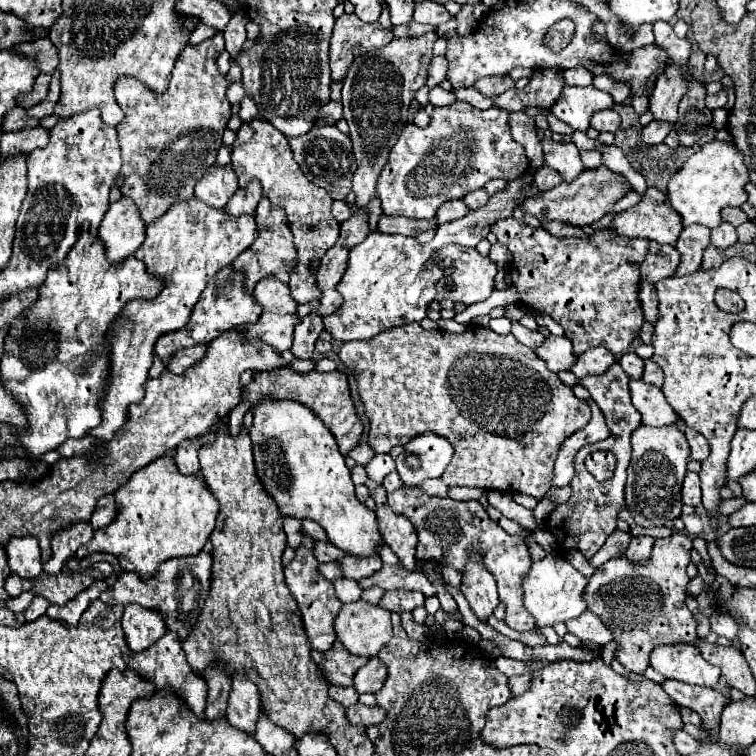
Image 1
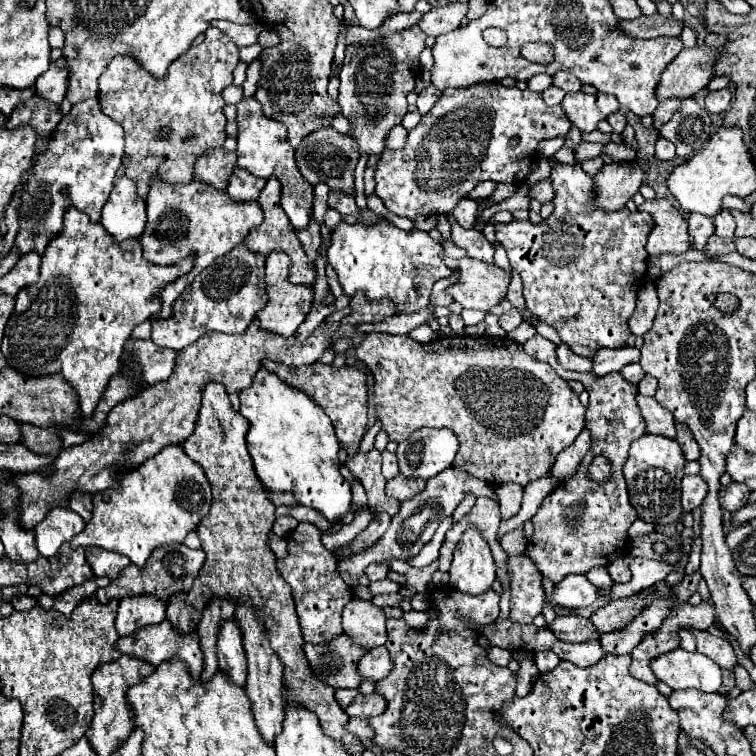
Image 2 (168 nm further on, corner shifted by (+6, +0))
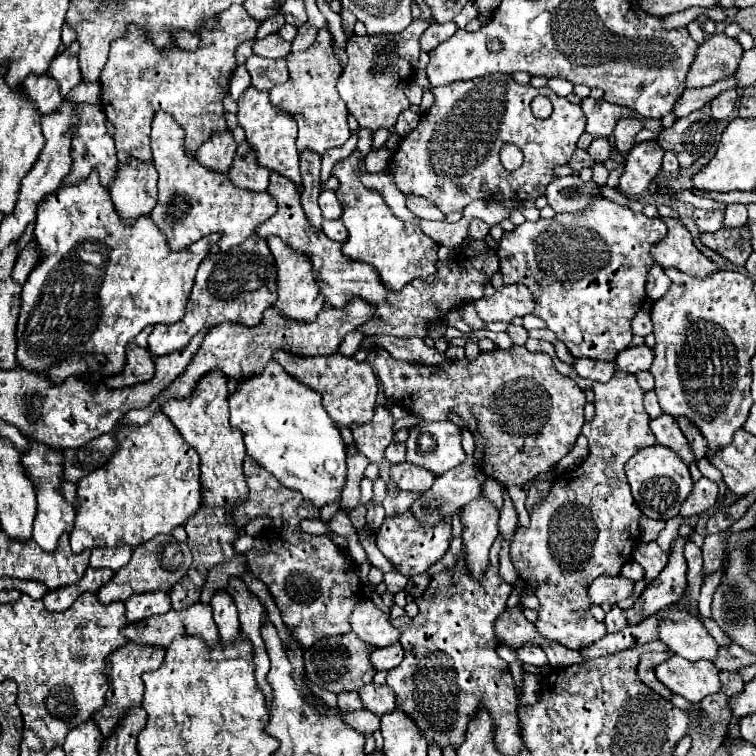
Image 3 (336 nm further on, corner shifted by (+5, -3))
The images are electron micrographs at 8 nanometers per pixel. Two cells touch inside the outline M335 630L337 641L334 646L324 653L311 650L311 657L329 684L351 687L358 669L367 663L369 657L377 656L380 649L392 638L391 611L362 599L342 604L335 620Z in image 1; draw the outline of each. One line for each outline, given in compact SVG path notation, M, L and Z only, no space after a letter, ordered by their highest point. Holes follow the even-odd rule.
M359 599L342 604L335 620L337 641L353 655L377 656L392 638L391 611Z
M335 641L329 651L311 650L311 657L326 681L334 686L351 687L355 673L367 663L368 658L349 653L340 642Z

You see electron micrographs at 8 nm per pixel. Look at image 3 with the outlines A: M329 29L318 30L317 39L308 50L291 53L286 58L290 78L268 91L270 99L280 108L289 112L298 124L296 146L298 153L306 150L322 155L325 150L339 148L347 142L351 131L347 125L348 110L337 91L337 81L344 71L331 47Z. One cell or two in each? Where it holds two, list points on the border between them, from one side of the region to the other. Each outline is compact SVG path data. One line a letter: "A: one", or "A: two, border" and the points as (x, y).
A: one

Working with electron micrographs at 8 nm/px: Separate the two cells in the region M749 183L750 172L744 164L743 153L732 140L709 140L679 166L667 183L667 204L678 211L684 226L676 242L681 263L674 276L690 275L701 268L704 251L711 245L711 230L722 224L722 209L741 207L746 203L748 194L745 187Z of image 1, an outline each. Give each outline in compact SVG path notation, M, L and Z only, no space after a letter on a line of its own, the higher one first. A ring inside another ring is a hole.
M715 138L690 155L667 183L667 204L678 211L684 227L692 224L705 225L714 230L722 224L721 211L725 207L741 207L748 200L747 184L750 172L744 164L744 156L738 146L730 141Z
M692 224L684 227L676 242L681 256L681 263L674 272L674 276L683 277L701 268L703 254L711 245L711 229L705 225Z

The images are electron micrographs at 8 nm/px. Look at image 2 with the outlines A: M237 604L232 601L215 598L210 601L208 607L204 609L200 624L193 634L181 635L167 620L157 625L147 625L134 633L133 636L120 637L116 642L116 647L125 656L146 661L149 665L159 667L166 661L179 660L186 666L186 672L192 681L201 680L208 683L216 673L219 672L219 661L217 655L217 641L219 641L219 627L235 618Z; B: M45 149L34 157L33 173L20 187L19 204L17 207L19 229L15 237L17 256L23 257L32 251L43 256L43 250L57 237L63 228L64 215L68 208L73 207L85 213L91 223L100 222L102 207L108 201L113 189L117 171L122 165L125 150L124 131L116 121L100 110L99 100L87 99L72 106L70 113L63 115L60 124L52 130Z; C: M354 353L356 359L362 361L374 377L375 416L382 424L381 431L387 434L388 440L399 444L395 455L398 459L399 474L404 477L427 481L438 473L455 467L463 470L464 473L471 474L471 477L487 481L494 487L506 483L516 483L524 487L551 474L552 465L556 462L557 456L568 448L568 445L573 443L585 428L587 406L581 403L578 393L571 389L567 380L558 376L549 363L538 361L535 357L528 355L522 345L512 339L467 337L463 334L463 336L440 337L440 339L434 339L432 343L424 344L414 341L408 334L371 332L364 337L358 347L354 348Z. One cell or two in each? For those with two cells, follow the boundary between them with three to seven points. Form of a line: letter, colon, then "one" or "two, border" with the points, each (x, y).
A: two, border (195, 631), (203, 662), (199, 676), (200, 679)
B: one
C: two, border (398, 443), (423, 426), (449, 428), (458, 441), (452, 466)

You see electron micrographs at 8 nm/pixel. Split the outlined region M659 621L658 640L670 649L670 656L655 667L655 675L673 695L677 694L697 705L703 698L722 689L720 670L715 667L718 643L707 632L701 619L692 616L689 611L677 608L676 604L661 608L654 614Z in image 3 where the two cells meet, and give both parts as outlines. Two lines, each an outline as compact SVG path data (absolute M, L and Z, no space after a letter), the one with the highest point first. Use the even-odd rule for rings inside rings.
M676 604L661 608L661 611L654 614L659 621L658 640L670 649L670 653L675 653L687 660L697 661L700 659L716 661L718 643L715 642L711 634L707 632L701 619L697 615L692 616L689 611L677 608Z
M670 653L660 665L655 667L655 675L673 695L677 694L697 705L703 698L722 689L720 670L712 660L687 660Z

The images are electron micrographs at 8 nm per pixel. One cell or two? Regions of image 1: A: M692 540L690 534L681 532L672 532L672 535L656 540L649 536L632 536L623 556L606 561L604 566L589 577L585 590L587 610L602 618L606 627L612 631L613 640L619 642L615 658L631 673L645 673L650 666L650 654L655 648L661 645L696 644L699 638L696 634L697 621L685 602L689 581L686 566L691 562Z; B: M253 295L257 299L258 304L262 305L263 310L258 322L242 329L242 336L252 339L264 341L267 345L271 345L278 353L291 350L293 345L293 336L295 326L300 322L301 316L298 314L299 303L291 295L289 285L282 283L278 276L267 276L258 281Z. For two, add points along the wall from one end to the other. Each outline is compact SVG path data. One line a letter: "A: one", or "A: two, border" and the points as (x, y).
A: two, border (655, 540), (651, 548), (650, 557), (645, 563), (637, 563), (623, 556)
B: one

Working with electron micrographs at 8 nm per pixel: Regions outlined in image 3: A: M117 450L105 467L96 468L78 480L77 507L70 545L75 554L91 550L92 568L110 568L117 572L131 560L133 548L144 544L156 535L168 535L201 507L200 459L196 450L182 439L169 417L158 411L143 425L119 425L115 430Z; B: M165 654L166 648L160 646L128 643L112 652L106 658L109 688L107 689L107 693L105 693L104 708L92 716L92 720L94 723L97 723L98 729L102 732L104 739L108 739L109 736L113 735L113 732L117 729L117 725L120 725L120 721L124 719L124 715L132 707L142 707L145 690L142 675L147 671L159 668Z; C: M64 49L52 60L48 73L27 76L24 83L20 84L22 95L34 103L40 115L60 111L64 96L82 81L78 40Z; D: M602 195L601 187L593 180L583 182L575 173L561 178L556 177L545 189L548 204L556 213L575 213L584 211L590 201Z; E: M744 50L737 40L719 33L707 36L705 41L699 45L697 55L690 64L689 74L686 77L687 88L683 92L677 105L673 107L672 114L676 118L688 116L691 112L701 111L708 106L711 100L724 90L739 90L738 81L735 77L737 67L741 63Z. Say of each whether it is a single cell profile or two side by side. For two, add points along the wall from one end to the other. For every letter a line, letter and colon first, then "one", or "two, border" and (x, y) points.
A: two, border (132, 548), (128, 544), (120, 544), (115, 547), (95, 547), (91, 550)
B: one
C: two, border (48, 72), (57, 83), (57, 88), (63, 97)
D: one
E: two, border (734, 75), (725, 76), (708, 85), (687, 88)

